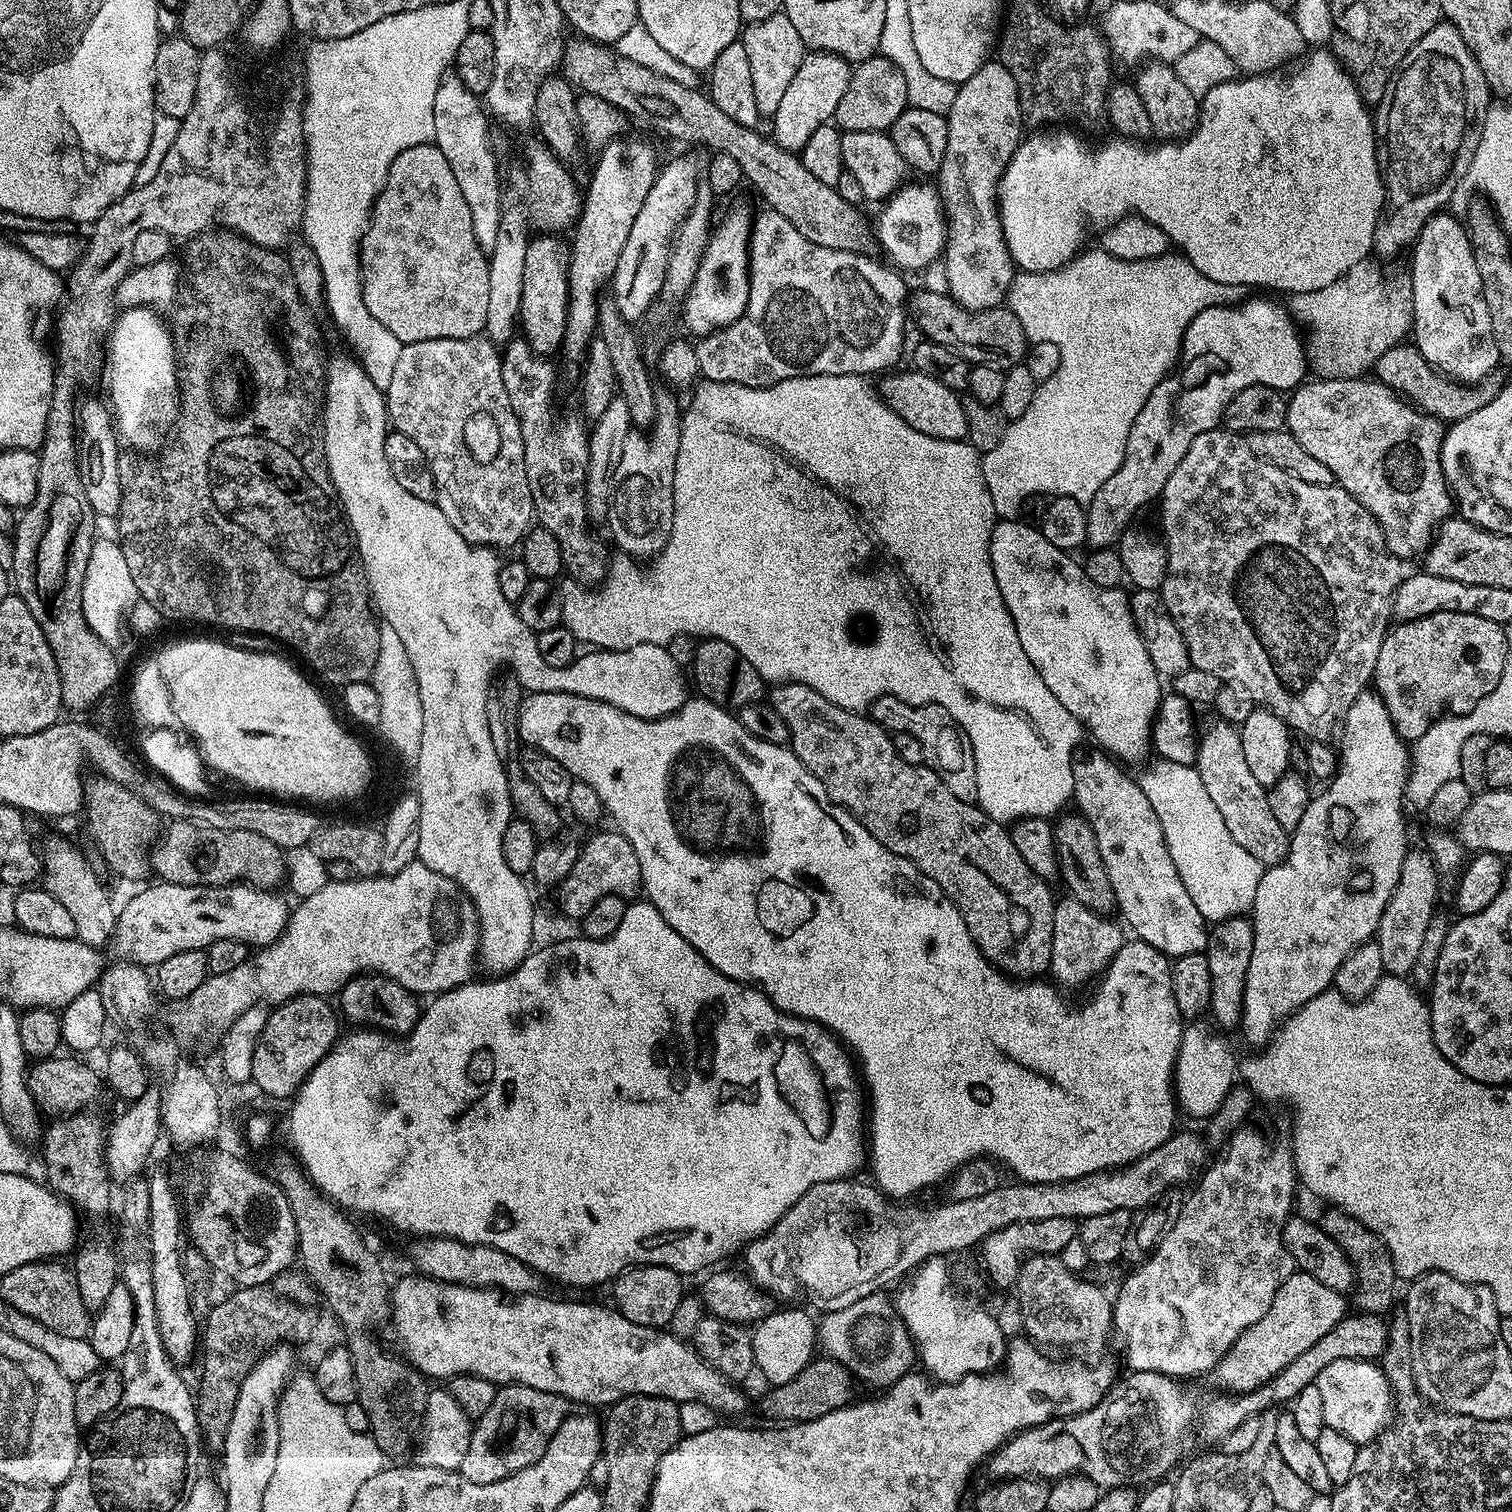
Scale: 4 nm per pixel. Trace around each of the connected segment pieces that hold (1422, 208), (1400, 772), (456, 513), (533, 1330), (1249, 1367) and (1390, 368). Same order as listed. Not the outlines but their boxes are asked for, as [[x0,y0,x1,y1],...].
[[1372,24,1490,255],[1239,690,1410,1046],[386,334,534,549],[390,1274,748,1416],[1210,1270,1346,1394],[1374,342,1501,422]]

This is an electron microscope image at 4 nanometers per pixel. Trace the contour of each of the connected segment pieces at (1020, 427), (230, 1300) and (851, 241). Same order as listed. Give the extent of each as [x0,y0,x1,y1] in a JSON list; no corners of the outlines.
[[983,246,1237,517],[194,1286,316,1453],[562,38,874,253]]

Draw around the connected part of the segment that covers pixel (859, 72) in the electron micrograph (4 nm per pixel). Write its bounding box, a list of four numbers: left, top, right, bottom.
[834,55,909,132]

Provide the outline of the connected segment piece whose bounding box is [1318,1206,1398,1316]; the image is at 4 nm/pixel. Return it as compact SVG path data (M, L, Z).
M1328 1206L1325 1209L1324 1217L1319 1217L1318 1220L1320 1228L1326 1230L1326 1234L1330 1234L1330 1238L1334 1238L1334 1242L1338 1242L1338 1246L1342 1246L1342 1250L1348 1261L1352 1263L1352 1269L1356 1275L1354 1291L1350 1296L1350 1300L1352 1299L1356 1303L1354 1305L1355 1311L1369 1312L1374 1316L1384 1316L1391 1313L1398 1277L1394 1262L1390 1258L1390 1250L1386 1250L1384 1243L1369 1228L1362 1226L1362 1222L1358 1222L1350 1214L1343 1212L1341 1208Z

